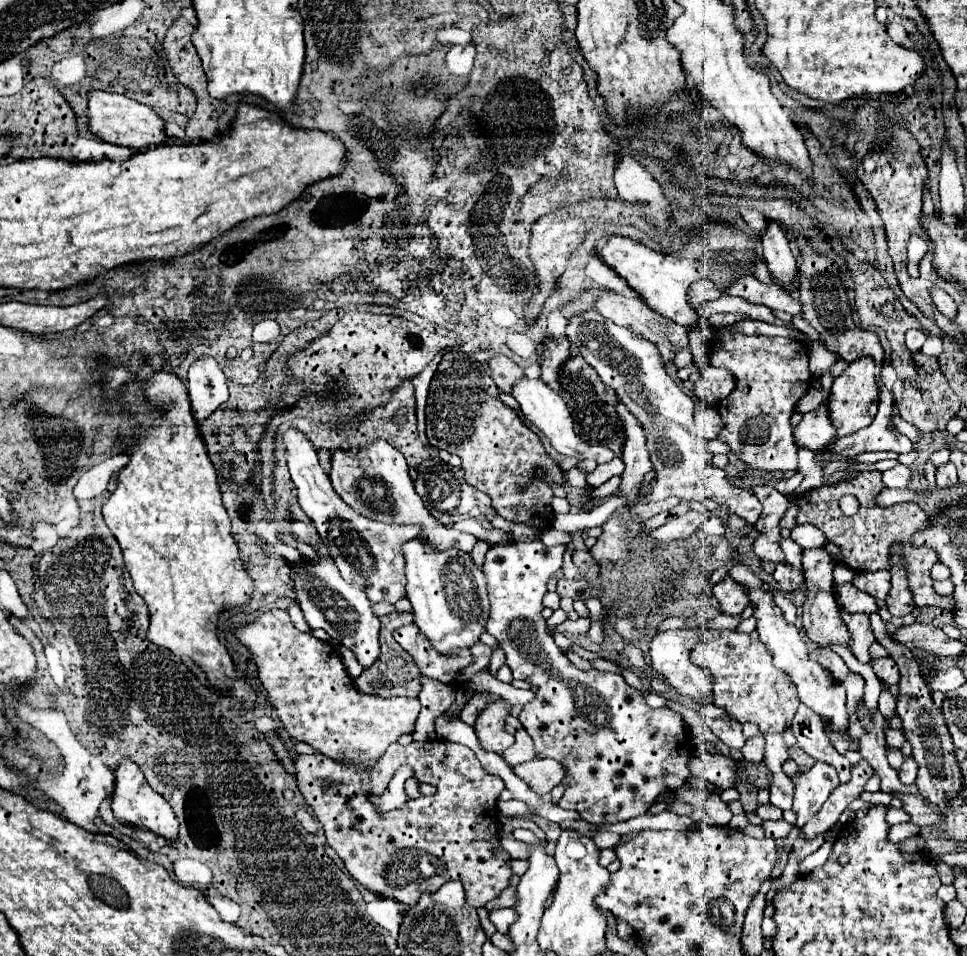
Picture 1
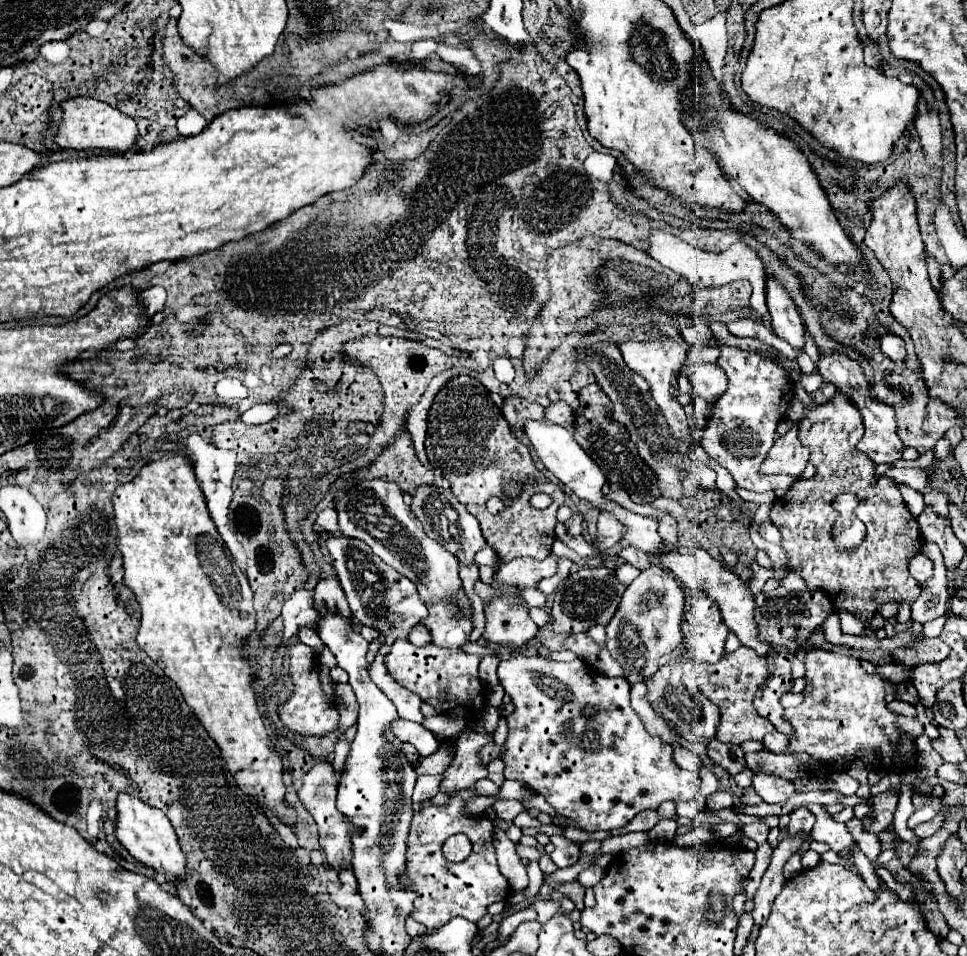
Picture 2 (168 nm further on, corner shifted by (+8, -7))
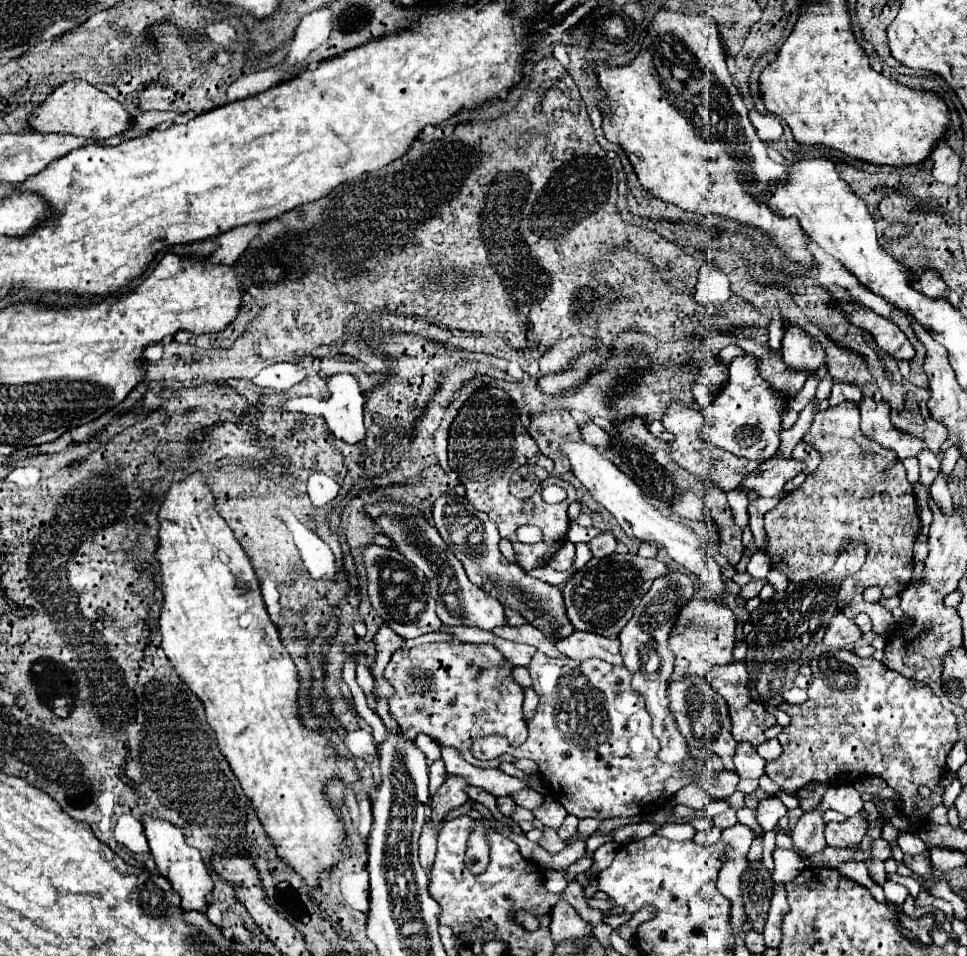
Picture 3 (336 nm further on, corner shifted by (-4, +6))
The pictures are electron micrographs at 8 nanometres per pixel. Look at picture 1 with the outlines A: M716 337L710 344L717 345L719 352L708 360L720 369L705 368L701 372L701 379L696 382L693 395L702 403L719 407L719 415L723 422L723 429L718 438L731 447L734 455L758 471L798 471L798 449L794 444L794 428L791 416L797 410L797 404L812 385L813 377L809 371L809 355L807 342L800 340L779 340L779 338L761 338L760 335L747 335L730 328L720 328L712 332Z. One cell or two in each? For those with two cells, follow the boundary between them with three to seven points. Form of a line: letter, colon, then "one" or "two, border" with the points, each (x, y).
A: two, border (720, 369), (727, 368), (735, 382), (725, 399), (722, 399), (716, 405)

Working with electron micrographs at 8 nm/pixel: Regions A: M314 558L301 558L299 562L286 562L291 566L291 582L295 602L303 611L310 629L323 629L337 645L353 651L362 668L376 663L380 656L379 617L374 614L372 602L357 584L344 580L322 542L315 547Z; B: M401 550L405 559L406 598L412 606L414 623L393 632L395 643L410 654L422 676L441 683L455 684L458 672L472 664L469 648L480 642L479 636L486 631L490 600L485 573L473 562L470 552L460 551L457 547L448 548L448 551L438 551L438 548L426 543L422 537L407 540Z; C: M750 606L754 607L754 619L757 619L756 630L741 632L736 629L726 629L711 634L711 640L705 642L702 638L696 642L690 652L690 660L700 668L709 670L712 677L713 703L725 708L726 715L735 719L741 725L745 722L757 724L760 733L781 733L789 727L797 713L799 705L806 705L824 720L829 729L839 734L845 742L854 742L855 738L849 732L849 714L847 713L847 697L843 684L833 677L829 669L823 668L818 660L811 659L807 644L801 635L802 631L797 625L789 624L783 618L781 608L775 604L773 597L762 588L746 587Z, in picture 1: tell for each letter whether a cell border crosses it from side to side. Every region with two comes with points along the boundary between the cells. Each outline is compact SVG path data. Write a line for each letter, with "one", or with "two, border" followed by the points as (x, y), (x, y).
A: one
B: two, border (413, 623), (436, 651), (447, 654), (461, 648), (468, 649)
C: two, border (756, 630), (760, 641), (771, 656), (772, 663), (793, 682), (797, 698), (802, 704)

